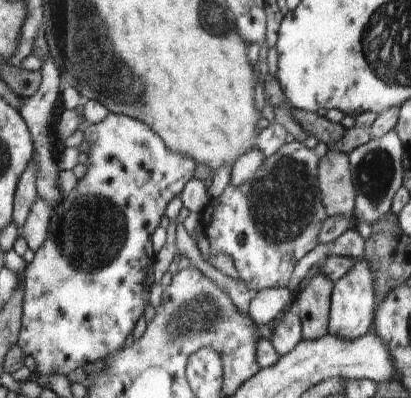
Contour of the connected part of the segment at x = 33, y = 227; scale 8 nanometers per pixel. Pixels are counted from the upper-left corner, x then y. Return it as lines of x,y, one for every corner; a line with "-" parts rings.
36,197
30,207
27,219
20,228
20,234
30,250
36,252
45,244
49,236
49,222
52,220
52,207
45,200

